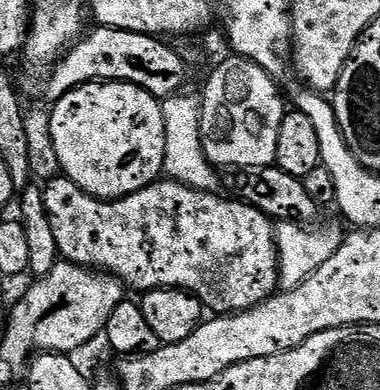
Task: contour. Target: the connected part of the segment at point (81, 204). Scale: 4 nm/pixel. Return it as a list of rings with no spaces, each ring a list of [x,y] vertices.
[[[65,177],[51,179],[42,196],[56,237],[58,254],[67,263],[97,269],[122,280],[138,293],[158,287],[178,287],[195,295],[215,316],[247,311],[269,299],[280,287],[276,227],[270,216],[248,203],[221,199],[221,194],[197,191],[173,181],[155,181],[123,199],[98,199]]]

